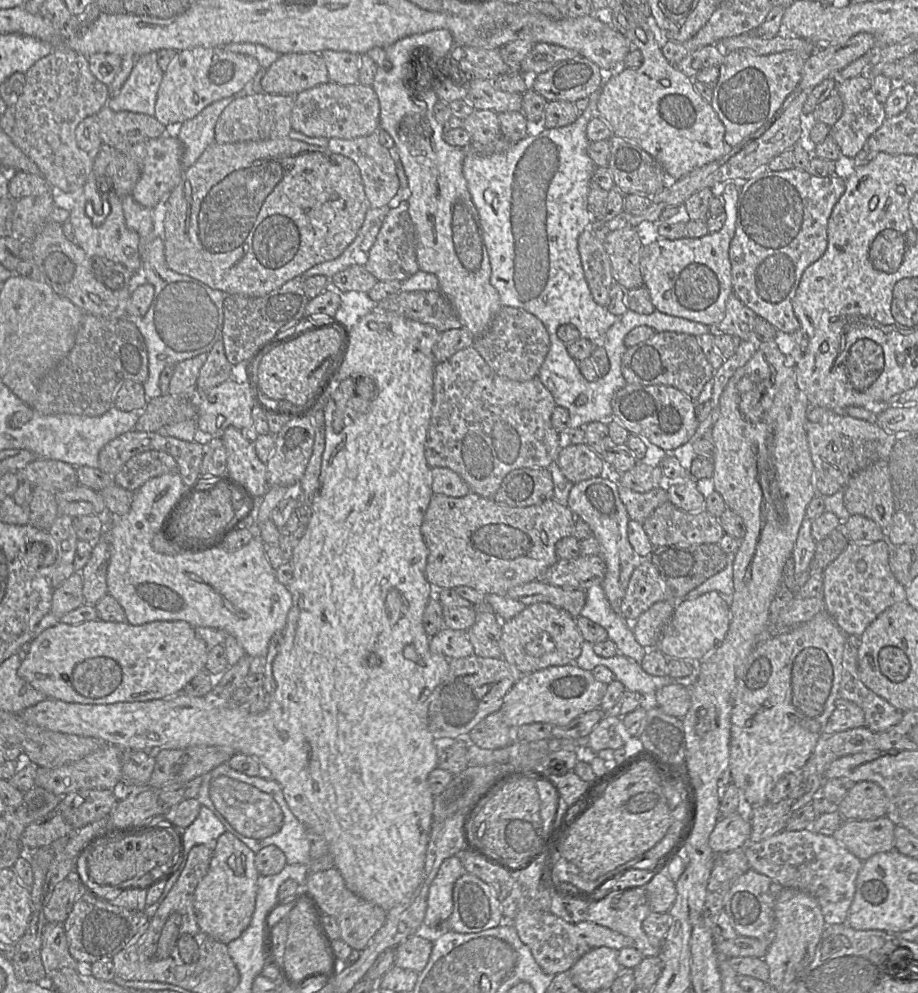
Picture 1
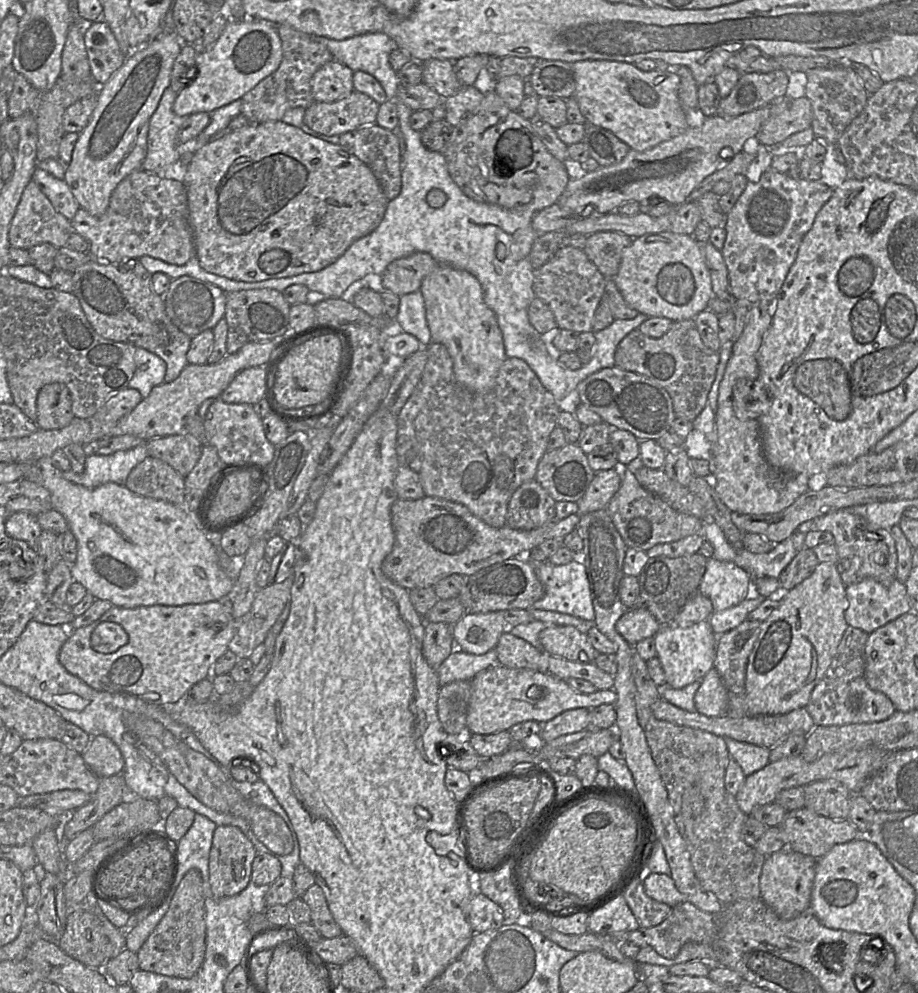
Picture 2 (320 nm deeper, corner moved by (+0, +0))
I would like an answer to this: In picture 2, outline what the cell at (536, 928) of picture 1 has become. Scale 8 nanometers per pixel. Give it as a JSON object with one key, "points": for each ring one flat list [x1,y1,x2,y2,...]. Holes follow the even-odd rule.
{"points":[[685,900,672,907,669,915,658,925,649,928,639,928,633,931,622,931,609,934,618,944,630,941,638,947,650,946,664,958,675,958,681,947,688,943,710,944,718,936,719,927,715,922,716,915,701,911,695,905]]}

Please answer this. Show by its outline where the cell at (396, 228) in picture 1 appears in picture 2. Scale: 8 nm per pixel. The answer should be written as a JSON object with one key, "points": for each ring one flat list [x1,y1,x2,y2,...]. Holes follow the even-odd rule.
{"points":[[416,252,392,261,382,274,382,284,392,293,403,296,420,289,423,279,438,262,425,252]]}

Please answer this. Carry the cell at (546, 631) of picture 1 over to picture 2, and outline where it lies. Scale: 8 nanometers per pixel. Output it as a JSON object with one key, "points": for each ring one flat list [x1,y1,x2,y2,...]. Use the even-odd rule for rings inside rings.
{"points":[[548,625,541,631,539,639,544,652,550,656,560,657,572,662,594,663,600,654,590,643,587,632,581,632,574,626]]}

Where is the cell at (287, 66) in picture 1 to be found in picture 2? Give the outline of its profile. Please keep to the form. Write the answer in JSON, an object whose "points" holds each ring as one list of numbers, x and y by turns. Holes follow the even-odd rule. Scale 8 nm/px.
{"points":[[334,60,321,66,310,80,314,100,333,102,348,96,354,90,353,73,349,67]]}

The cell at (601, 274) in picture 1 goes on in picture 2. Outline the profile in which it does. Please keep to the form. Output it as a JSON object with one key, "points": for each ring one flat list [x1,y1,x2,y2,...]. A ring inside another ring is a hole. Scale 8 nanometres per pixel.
{"points":[[572,246,560,247,541,267,534,270,532,289,535,297,551,309,558,329,576,333,591,332,595,311,603,298,606,278,585,252]]}

